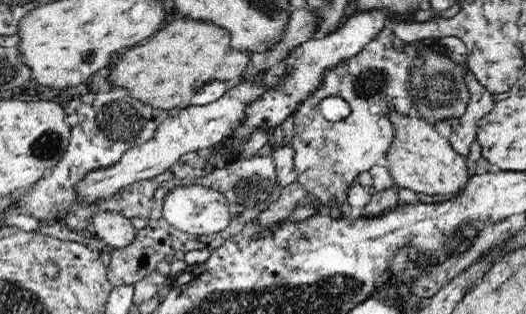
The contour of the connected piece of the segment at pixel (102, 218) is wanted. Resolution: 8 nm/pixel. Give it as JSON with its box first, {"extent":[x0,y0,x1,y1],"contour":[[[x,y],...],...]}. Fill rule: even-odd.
{"extent":[90,210,136,249],"contour":[[[101,210],[90,219],[90,224],[95,229],[95,237],[114,249],[131,245],[136,236],[131,220],[117,212]]]}

